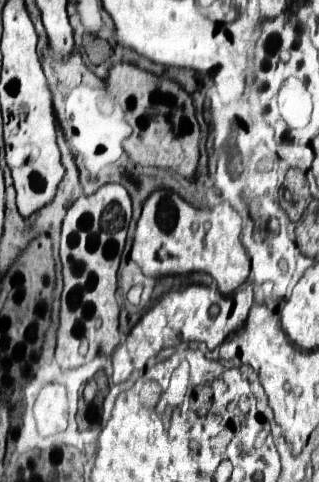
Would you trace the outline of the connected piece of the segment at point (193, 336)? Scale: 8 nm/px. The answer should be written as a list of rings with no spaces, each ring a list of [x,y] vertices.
[[[246,280],[238,292],[232,292],[230,296],[222,294],[214,286],[202,286],[202,284],[190,284],[180,290],[166,292],[128,332],[126,340],[118,344],[112,352],[112,364],[114,364],[114,376],[112,380],[118,384],[130,376],[132,370],[144,368],[148,358],[156,356],[160,348],[164,346],[178,346],[180,342],[204,342],[210,350],[220,346],[230,334],[240,330],[246,322],[246,316],[250,312],[250,306],[254,302],[254,282]]]

